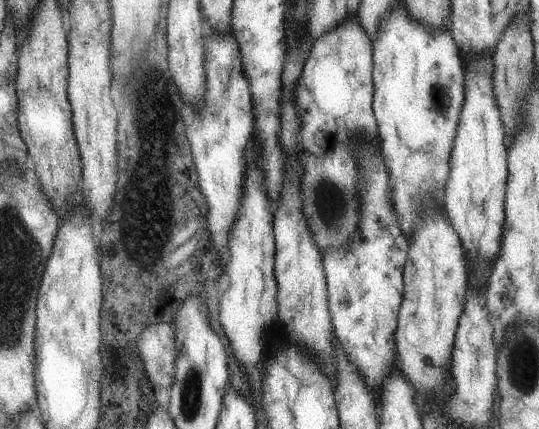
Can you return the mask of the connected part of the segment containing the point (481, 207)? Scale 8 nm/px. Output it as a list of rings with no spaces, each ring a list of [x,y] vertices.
[[[461,54],[463,64],[463,106],[448,156],[448,177],[444,186],[444,216],[455,229],[464,250],[468,284],[479,289],[488,279],[500,249],[504,223],[504,190],[507,178],[504,128],[492,91],[491,57]]]

